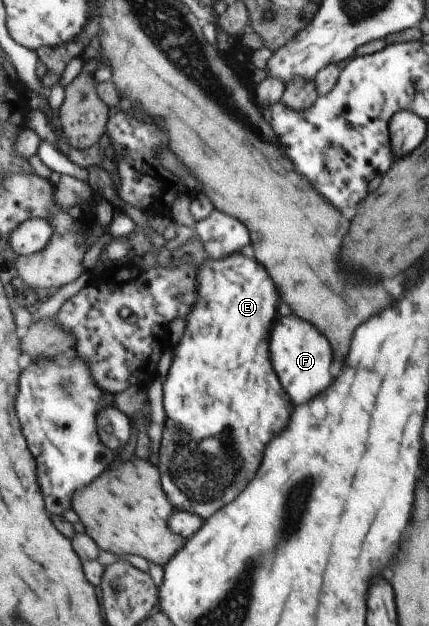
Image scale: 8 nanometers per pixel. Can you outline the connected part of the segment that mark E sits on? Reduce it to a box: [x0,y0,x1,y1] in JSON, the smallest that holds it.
[156,253,294,521]

